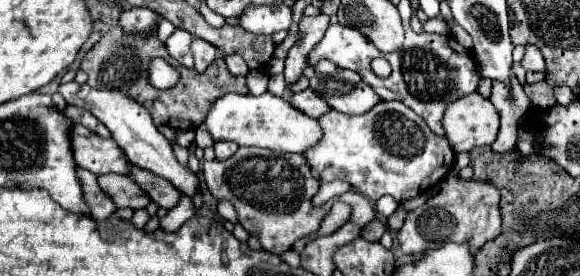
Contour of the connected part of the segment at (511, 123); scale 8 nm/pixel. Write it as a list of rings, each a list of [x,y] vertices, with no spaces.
[[[495,81],[493,93],[491,93],[491,103],[495,105],[495,109],[501,115],[499,137],[491,145],[491,149],[495,153],[509,153],[509,151],[513,151],[513,147],[517,143],[517,121],[519,121],[519,117],[523,117],[529,111],[531,101],[525,95],[519,81],[515,81],[515,89],[507,89],[507,85]]]

